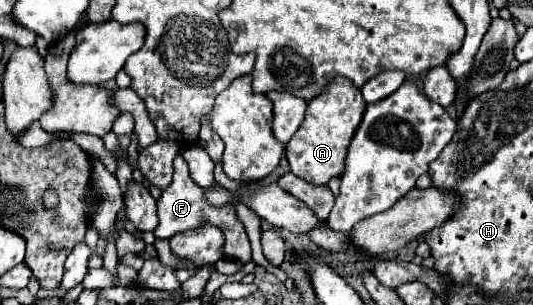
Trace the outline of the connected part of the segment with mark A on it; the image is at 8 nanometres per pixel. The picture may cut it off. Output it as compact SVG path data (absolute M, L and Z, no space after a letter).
M334 79L334 83L326 87L326 93L308 103L302 127L298 127L286 145L286 157L292 173L314 185L328 185L332 177L342 177L346 151L358 125L362 123L364 111L366 101L362 99L360 89L356 89L348 79Z

